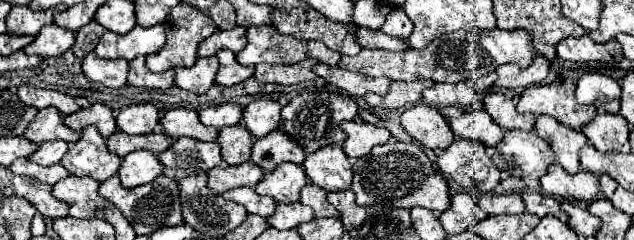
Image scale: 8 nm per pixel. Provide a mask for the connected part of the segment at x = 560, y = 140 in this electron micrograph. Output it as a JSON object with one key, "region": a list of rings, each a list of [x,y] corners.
{"region":[[[540,115],[534,125],[536,135],[540,135],[556,153],[556,161],[568,171],[568,173],[578,173],[578,155],[582,145],[588,141],[582,131],[568,129],[566,125],[560,125],[554,117]]]}

